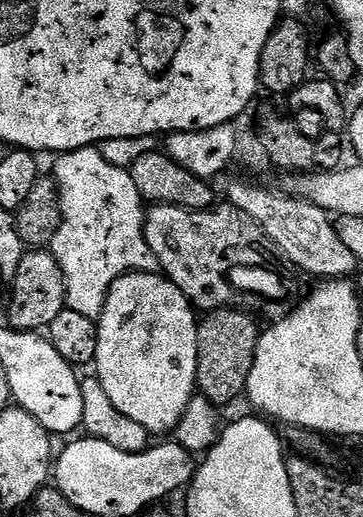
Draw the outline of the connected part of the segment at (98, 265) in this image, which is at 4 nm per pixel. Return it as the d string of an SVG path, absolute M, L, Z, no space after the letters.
M98 146L82 147L58 156L53 178L59 184L59 197L63 200L63 223L59 232L53 237L49 250L63 269L67 281L67 307L77 313L85 313L85 317L98 320L107 304L107 295L111 287L123 275L132 271L160 270L157 257L149 249L147 238L143 232L145 222L145 200L133 181L130 170L126 166L118 167L110 163L102 155Z

